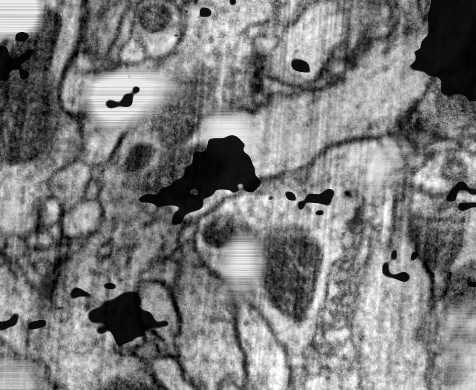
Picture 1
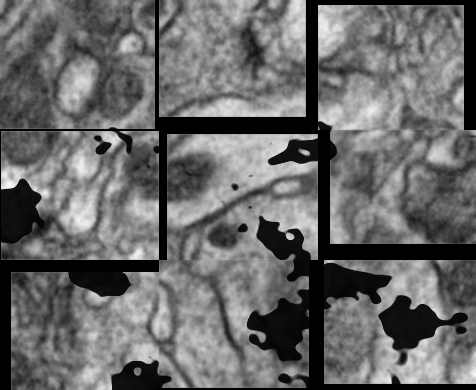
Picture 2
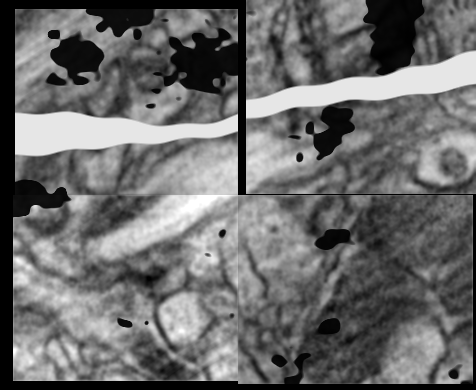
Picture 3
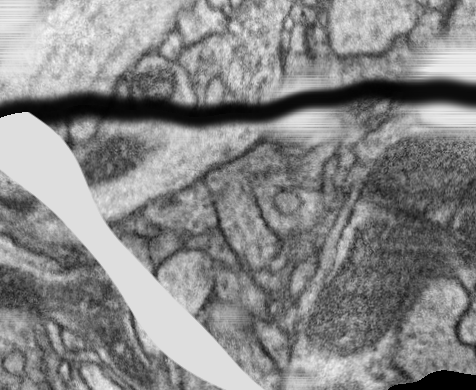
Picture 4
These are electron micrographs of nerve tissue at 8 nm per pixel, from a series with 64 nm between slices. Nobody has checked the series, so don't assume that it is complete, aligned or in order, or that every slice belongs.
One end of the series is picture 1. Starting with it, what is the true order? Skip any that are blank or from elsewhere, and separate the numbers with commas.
1, 2, 3, 4

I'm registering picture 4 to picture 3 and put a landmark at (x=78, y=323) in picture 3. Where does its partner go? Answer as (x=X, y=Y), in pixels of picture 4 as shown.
(x=58, y=302)

